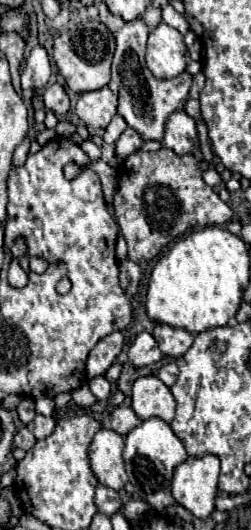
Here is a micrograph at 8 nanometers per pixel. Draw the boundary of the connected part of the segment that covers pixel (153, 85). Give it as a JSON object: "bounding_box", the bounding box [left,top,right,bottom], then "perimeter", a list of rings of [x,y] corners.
{"bounding_box":[110,20,192,142],"perimeter":[[[142,20],[126,22],[120,32],[116,32],[116,52],[112,62],[112,80],[110,90],[118,96],[118,114],[126,120],[126,124],[140,134],[144,142],[164,138],[164,128],[168,118],[174,112],[184,112],[184,104],[188,102],[188,92],[192,86],[192,76],[188,72],[182,72],[180,76],[172,80],[158,80],[144,62],[146,54],[146,38],[148,38],[148,26]]]}

